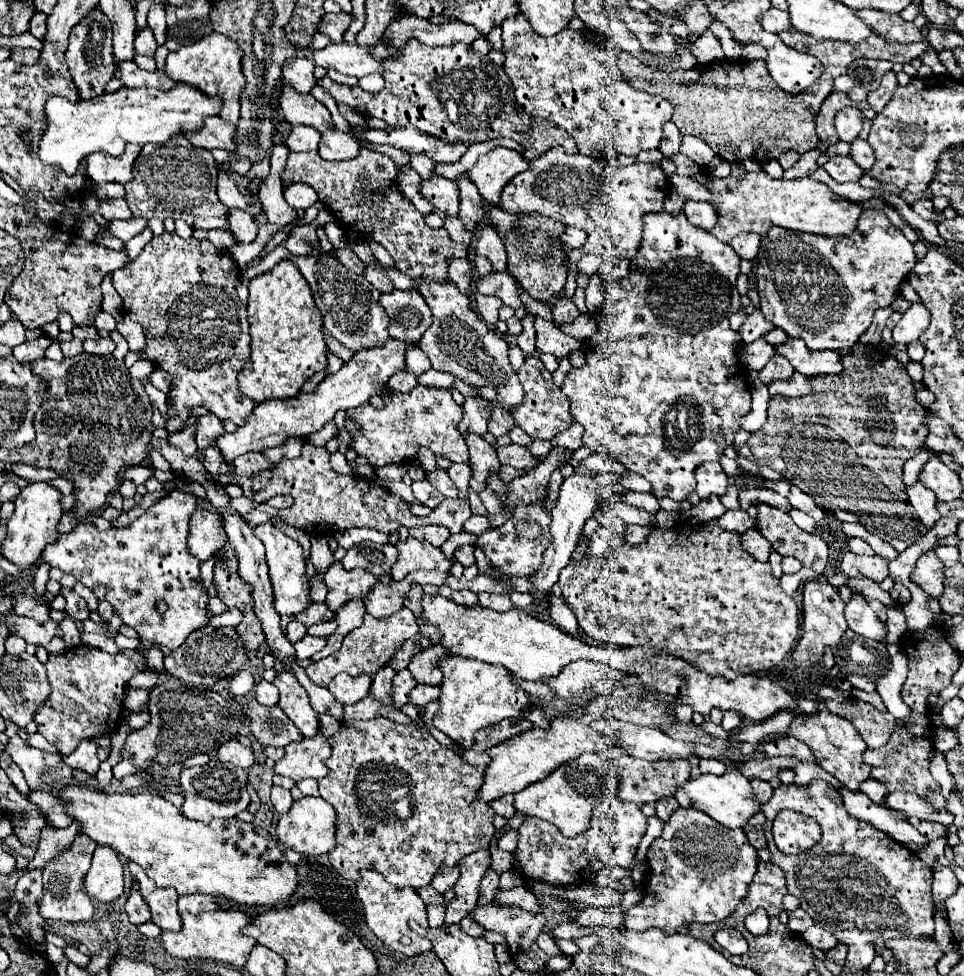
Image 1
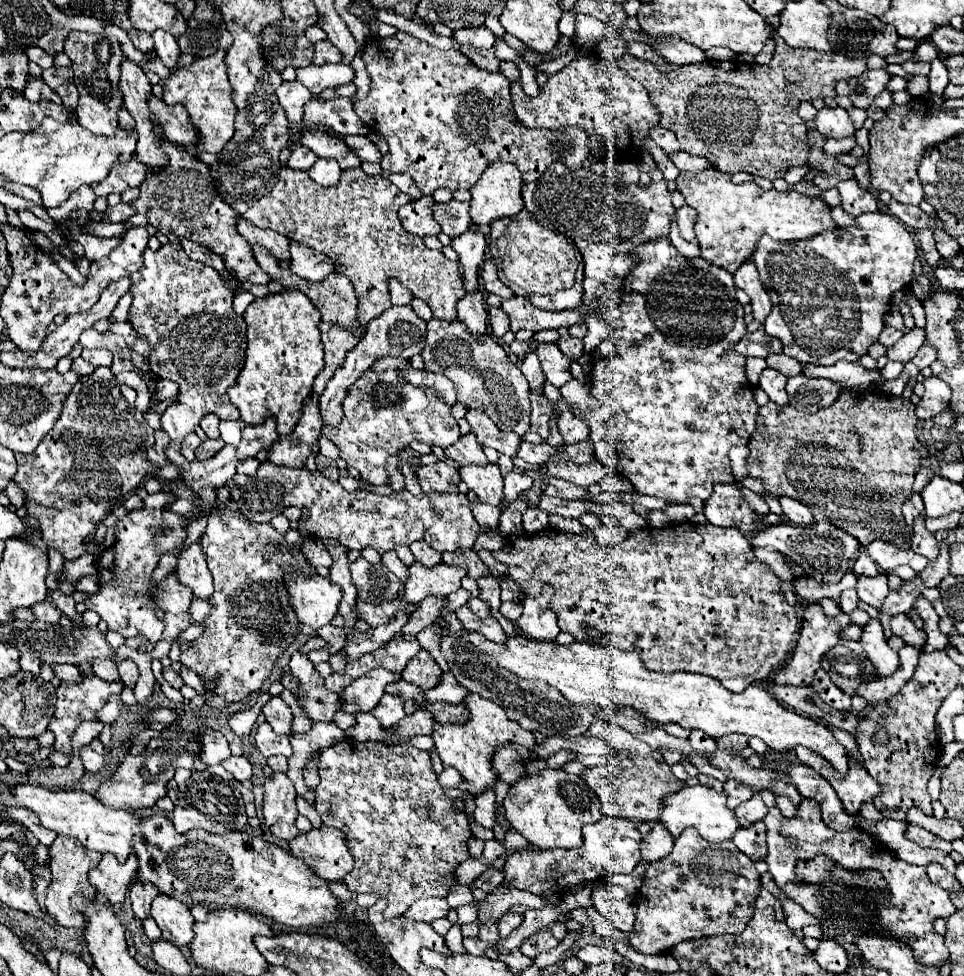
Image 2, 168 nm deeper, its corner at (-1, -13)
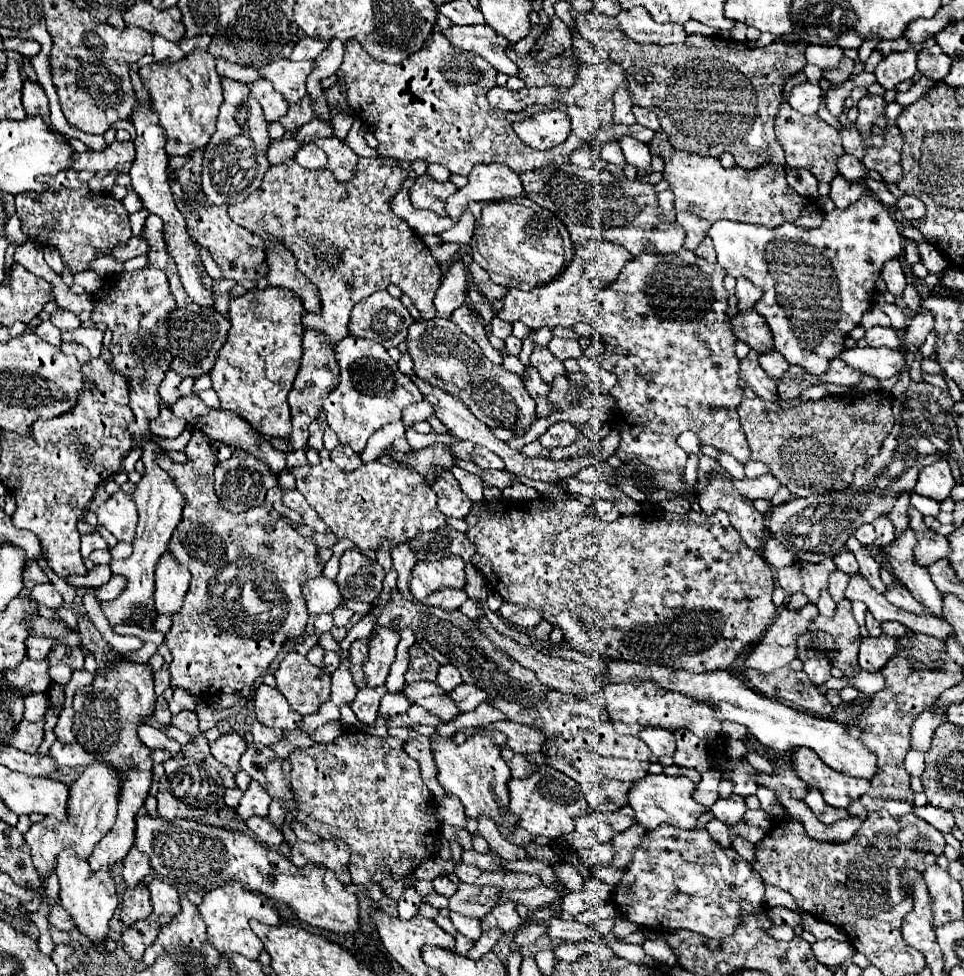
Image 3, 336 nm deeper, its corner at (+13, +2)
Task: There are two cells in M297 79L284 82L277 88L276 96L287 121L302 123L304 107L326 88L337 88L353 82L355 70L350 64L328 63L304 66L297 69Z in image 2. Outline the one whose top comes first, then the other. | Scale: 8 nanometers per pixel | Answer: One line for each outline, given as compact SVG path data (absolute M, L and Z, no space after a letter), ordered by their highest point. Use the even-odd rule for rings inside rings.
M328 63L304 66L297 69L297 81L308 88L314 97L319 97L326 88L337 88L353 82L356 76L355 70L350 64Z
M291 80L284 82L277 88L276 96L279 99L279 105L283 108L284 115L287 115L287 121L291 124L302 123L304 107L314 98L308 88L303 87L299 81Z

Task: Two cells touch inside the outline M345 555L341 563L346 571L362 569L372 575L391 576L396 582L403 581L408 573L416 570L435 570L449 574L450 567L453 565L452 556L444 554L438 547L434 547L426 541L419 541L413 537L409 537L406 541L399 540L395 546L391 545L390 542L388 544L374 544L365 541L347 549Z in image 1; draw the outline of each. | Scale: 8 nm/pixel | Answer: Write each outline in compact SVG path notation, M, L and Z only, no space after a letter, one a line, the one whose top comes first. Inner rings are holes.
M409 537L406 541L397 541L395 547L398 558L391 572L393 581L403 581L408 573L416 570L450 573L450 567L453 565L452 556L444 554L438 547L426 541Z
M365 541L347 549L345 555L341 563L346 571L362 569L372 575L391 576L393 565L398 558L398 551L390 542L374 544Z

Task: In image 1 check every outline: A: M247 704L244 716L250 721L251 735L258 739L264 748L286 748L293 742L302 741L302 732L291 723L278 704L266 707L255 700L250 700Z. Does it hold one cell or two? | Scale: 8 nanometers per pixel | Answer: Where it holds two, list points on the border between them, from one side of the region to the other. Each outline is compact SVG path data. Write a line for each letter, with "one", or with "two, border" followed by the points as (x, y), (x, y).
A: one

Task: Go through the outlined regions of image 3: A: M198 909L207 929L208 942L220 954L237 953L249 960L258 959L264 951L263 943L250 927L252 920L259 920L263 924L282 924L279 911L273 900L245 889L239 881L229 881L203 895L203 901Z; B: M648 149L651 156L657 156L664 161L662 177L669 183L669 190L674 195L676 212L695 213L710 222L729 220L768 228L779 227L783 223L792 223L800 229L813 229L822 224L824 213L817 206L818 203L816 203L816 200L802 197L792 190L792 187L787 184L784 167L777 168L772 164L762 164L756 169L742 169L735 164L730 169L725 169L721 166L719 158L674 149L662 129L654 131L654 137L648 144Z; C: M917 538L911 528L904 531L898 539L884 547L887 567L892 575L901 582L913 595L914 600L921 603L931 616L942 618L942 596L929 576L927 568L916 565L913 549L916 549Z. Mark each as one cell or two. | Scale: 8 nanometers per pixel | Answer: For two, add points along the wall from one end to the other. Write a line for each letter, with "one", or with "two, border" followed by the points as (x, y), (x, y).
A: one
B: one
C: one

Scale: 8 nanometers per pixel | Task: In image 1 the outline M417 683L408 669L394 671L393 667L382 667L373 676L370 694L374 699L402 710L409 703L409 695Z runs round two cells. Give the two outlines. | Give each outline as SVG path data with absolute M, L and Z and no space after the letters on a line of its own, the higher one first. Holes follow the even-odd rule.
M382 667L378 673L373 676L373 682L371 685L370 694L374 699L380 701L380 703L385 703L386 705L391 705L391 684L392 678L396 676L396 671L393 667Z
M408 669L397 671L396 676L392 678L391 684L391 707L394 709L402 710L402 707L407 706L409 703L409 695L417 683L412 678Z

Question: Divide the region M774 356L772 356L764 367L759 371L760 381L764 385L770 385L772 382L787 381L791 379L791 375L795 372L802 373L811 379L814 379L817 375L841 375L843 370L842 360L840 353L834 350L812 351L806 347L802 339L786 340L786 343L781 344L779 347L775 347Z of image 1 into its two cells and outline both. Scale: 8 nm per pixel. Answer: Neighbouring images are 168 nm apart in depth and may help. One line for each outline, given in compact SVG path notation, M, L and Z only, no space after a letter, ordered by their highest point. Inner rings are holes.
M802 339L786 340L786 343L775 347L775 351L792 364L795 372L802 373L811 379L817 375L841 375L843 370L840 353L834 350L812 351Z
M777 352L765 362L762 370L759 371L759 376L764 385L770 385L772 382L787 381L794 373L795 369L792 364Z

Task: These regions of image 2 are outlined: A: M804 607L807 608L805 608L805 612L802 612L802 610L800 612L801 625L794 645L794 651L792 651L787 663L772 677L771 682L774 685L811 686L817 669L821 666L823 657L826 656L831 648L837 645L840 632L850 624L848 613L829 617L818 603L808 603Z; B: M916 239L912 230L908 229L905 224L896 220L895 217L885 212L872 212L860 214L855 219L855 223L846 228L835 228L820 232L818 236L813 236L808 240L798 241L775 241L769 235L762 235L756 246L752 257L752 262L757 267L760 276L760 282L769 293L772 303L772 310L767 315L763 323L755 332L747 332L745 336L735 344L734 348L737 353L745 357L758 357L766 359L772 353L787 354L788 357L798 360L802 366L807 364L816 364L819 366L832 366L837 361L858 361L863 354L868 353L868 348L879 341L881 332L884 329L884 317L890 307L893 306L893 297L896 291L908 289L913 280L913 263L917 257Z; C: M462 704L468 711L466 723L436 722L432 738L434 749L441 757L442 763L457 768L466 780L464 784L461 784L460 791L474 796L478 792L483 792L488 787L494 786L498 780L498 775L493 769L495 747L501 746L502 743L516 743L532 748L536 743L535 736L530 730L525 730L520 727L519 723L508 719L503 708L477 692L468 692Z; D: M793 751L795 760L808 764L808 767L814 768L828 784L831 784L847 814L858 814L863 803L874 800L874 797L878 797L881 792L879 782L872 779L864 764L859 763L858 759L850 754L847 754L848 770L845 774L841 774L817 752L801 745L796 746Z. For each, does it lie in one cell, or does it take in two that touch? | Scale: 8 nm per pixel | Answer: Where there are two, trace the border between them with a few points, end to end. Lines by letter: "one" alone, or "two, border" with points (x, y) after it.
A: one
B: two, border (762, 326), (770, 335), (782, 343), (782, 350)
C: one
D: one

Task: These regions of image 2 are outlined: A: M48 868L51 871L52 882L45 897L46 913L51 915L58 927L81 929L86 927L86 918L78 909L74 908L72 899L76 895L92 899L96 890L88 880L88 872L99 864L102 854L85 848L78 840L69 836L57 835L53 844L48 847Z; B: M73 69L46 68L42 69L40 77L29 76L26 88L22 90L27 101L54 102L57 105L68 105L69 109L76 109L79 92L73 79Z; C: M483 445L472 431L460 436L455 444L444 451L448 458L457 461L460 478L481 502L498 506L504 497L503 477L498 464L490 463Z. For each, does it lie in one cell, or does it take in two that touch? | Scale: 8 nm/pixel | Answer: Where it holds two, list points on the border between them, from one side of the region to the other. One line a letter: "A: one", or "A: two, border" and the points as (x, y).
A: one
B: two, border (40, 76), (58, 95), (62, 104)
C: two, border (490, 463), (484, 465), (466, 463), (460, 466)

